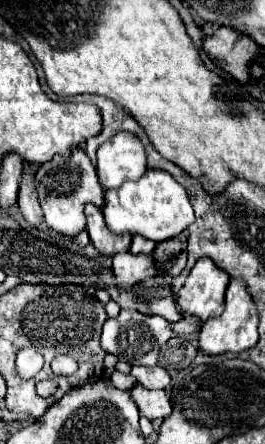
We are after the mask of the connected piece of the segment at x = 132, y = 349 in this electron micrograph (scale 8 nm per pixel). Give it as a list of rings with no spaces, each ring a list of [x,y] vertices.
[[[120,310],[118,318],[116,320],[110,320],[108,324],[116,326],[110,330],[110,334],[104,334],[102,336],[102,346],[106,348],[106,352],[112,352],[116,354],[120,360],[126,360],[126,362],[136,362],[136,364],[142,364],[142,366],[154,366],[158,364],[158,358],[160,358],[160,346],[172,338],[172,330],[170,326],[166,324],[164,318],[160,316],[144,316],[136,310]]]

